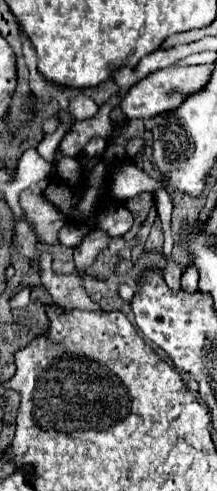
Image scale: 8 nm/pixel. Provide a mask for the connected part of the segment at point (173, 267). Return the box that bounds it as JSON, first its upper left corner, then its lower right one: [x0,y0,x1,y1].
[163,260,181,292]

